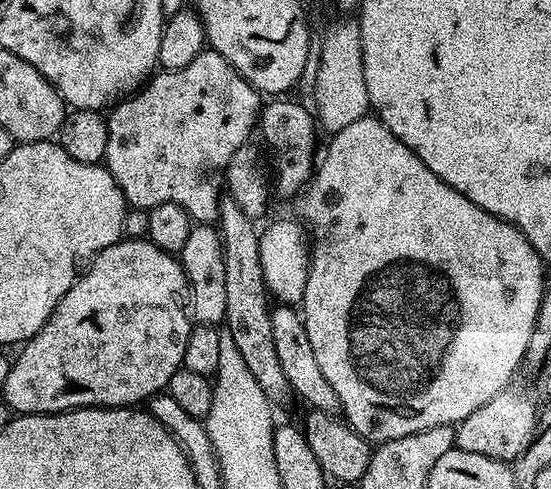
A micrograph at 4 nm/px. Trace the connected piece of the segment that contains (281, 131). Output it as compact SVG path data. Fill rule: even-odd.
M275 97L262 104L257 124L258 134L263 134L263 143L271 154L271 163L275 166L273 187L283 195L298 196L306 188L317 167L317 151L315 155L315 131L317 119L310 110L307 111L299 103L287 99L291 97Z

